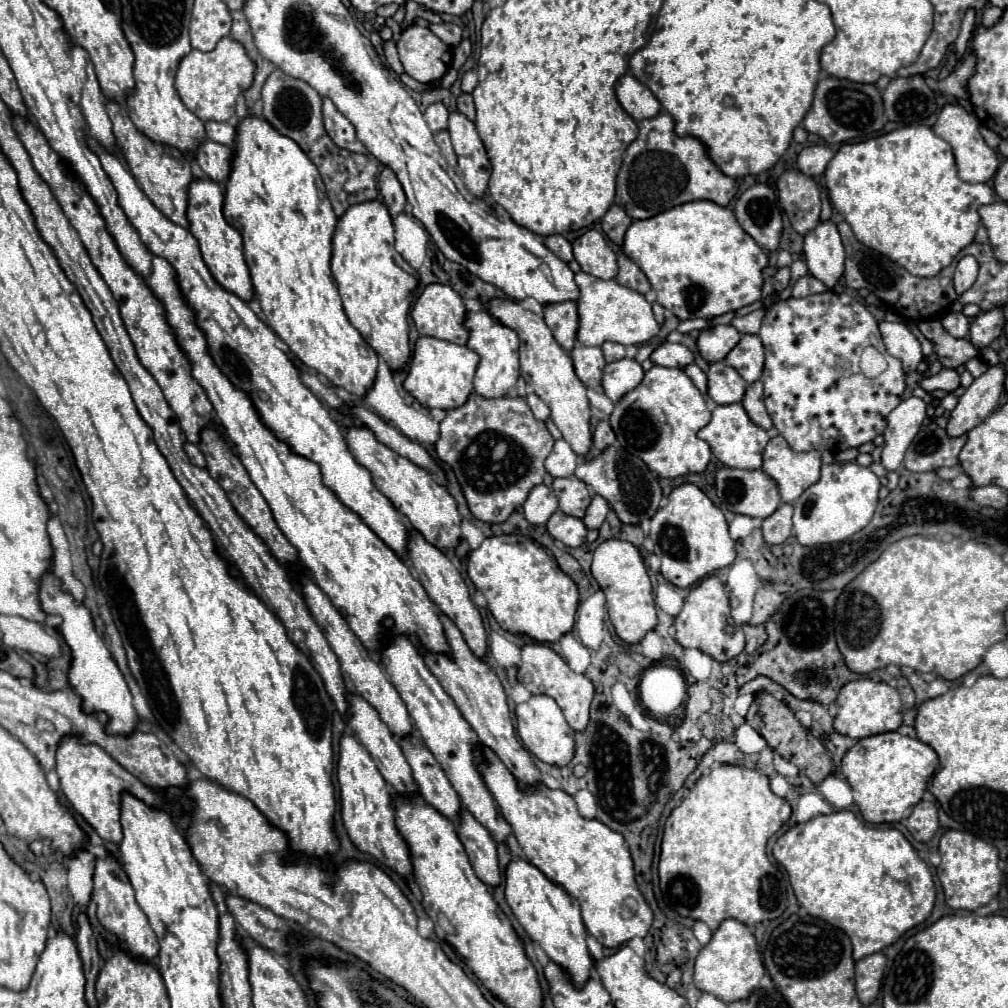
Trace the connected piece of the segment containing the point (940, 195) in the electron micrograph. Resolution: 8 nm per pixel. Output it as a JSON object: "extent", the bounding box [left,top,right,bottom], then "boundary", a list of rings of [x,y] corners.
{"extent":[824,125,994,277],"boundary":[[[926,125],[900,127],[876,139],[842,145],[828,163],[824,177],[832,205],[850,223],[856,239],[892,257],[892,261],[904,265],[904,269],[918,277],[936,277],[936,273],[948,267],[974,241],[980,225],[978,207],[994,201],[994,191],[988,185],[972,185],[958,177],[952,147]]]}

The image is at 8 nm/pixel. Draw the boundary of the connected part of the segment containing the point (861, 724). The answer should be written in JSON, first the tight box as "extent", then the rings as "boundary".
{"extent":[834,677,902,741],"boundary":[[[866,677],[850,681],[840,689],[836,705],[838,705],[838,715],[834,719],[834,729],[854,741],[878,733],[896,731],[902,725],[902,701],[898,691],[892,689],[888,683],[876,683]]]}

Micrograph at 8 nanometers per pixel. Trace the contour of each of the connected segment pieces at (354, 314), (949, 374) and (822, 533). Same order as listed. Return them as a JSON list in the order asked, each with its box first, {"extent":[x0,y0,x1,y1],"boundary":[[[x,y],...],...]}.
[{"extent":[332,201,418,371],"boundary":[[[380,201],[352,205],[352,209],[338,219],[332,239],[332,273],[350,323],[362,333],[364,341],[384,357],[392,371],[402,369],[410,359],[408,313],[418,279],[394,249],[392,217]]]},{"extent":[920,369,960,393],"boundary":[[[942,369],[938,375],[922,379],[920,387],[928,393],[938,391],[938,389],[944,393],[954,393],[960,387],[960,373],[956,369]]]},{"extent":[792,461,880,545],"boundary":[[[856,461],[824,465],[820,481],[808,487],[794,501],[792,521],[794,521],[796,539],[802,545],[822,545],[852,537],[870,523],[878,505],[878,491],[880,491],[880,481],[870,471],[870,467],[862,467]]]}]

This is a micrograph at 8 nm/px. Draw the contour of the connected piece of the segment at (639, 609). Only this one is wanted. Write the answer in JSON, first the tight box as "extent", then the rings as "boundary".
{"extent":[592,539,656,643],"boundary":[[[608,539],[594,551],[592,575],[606,595],[606,608],[618,637],[626,643],[638,643],[650,629],[656,627],[656,605],[652,585],[640,551],[630,541]]]}

